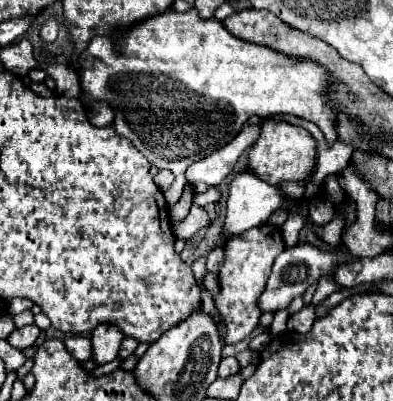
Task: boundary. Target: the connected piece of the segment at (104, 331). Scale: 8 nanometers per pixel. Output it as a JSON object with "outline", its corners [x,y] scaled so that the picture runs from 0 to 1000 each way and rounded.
{"outline":[[[249,810],[234,830],[234,865],[239,865],[239,900],[249,910],[280,905],[300,890],[316,830],[295,820],[295,810]]]}

